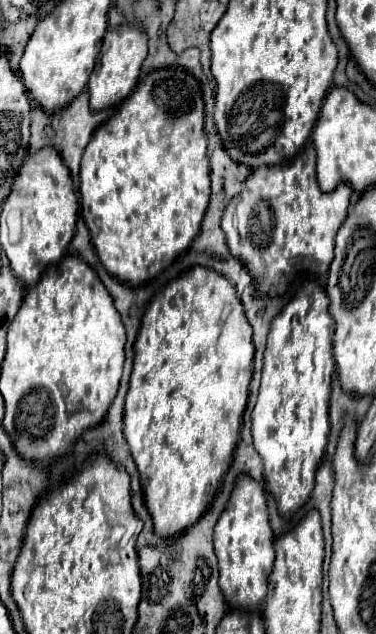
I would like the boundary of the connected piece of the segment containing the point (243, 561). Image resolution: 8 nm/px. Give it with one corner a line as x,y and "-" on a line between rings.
239,475
231,491
229,503
221,513
213,533
215,557
219,559
219,587
229,605
237,609
259,609
265,599
267,577
271,573
273,531
269,527
269,515
265,505
265,493
257,481
249,475

